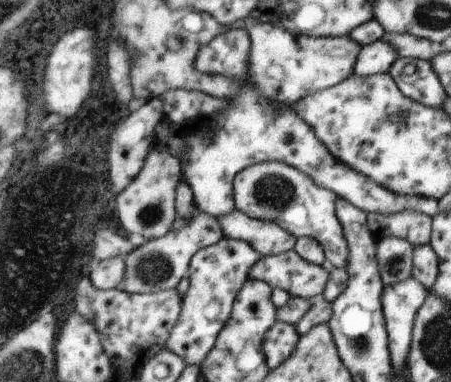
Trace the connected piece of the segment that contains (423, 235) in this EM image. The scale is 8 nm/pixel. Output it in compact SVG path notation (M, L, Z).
M402 211L396 215L380 215L380 213L366 213L368 229L372 231L374 241L396 237L408 241L414 249L430 243L432 233L432 217Z

